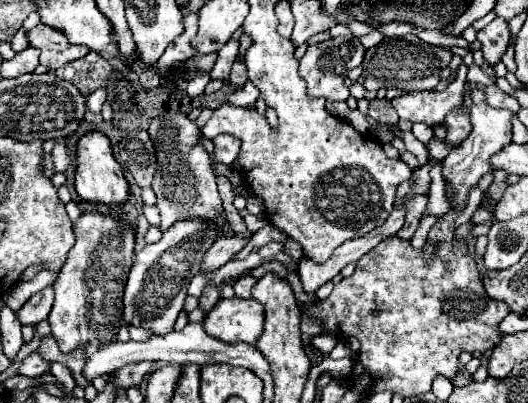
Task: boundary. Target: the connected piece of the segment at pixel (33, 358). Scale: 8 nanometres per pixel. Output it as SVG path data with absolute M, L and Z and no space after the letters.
M32 352L22 364L20 364L20 368L18 368L18 374L22 374L22 376L42 376L46 370L50 368L50 362L46 362L46 360L42 360L40 356L38 356L38 352Z

